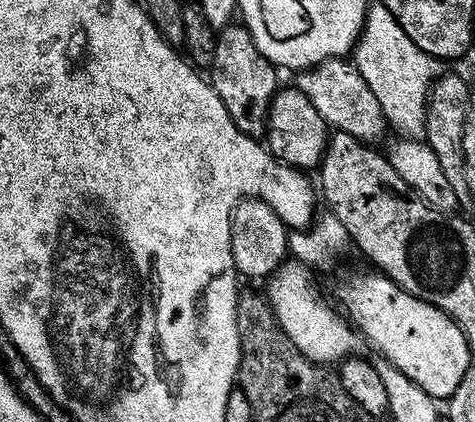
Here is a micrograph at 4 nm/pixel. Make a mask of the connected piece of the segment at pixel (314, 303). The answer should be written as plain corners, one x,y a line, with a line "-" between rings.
288,259
277,266
267,278
268,305
272,308
272,314
275,315
280,330
292,340
294,347
298,347
298,351
302,351
302,355
306,355
306,359
315,361
317,365
339,362
346,351
356,355
363,354
365,352
363,349
366,349
364,338
339,312
336,314
320,298
312,272
309,266
302,265
295,259

